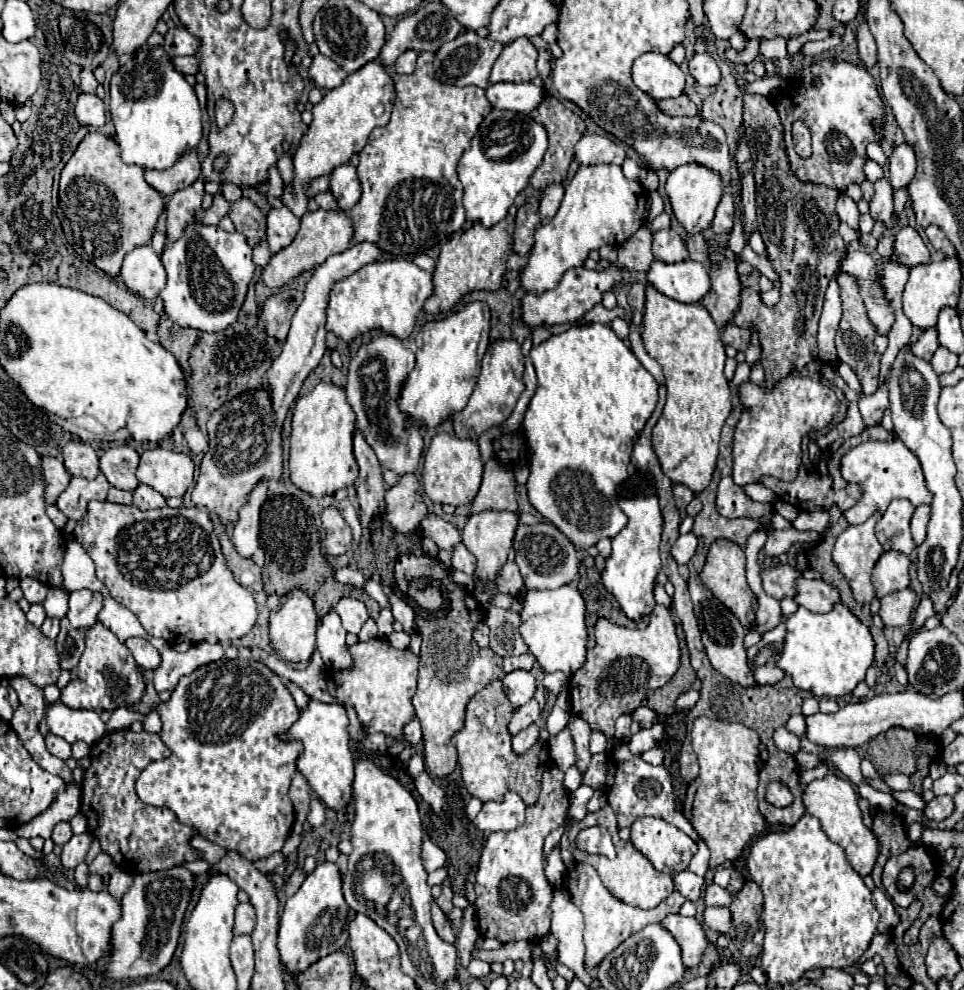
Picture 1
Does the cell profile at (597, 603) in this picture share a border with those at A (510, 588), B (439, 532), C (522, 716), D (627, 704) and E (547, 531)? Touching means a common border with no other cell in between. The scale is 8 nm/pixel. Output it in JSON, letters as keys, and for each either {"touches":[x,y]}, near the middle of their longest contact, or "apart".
{"A":"apart","B":"apart","C":"apart","D":{"touches":[615,624]},"E":{"touches":[578,570]}}

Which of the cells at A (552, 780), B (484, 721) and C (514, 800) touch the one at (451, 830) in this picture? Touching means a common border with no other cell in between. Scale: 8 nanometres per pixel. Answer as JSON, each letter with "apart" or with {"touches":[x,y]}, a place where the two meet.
{"A":{"touches":[481,851]},"B":{"touches":[465,787]},"C":{"touches":[479,828]}}

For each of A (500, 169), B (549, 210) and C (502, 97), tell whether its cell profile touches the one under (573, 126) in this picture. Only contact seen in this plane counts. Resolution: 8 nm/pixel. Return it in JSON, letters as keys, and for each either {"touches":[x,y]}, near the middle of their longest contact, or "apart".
{"A":{"touches":[547,145]},"B":{"touches":[552,184]},"C":{"touches":[539,103]}}

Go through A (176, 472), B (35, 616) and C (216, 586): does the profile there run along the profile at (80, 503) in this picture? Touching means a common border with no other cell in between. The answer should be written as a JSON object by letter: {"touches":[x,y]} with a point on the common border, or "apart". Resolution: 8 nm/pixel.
{"A":"apart","B":"apart","C":{"touches":[87,505]}}

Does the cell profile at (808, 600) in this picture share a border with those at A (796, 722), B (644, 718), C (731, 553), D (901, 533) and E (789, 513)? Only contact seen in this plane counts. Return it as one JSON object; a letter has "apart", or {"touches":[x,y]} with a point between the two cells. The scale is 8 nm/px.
{"A":"apart","B":"apart","C":"apart","D":"apart","E":"apart"}

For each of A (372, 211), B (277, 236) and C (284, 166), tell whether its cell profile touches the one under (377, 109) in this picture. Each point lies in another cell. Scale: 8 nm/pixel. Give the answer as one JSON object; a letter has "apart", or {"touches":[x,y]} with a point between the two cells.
{"A":{"touches":[390,113]},"B":{"touches":[291,212]},"C":{"touches":[292,173]}}

